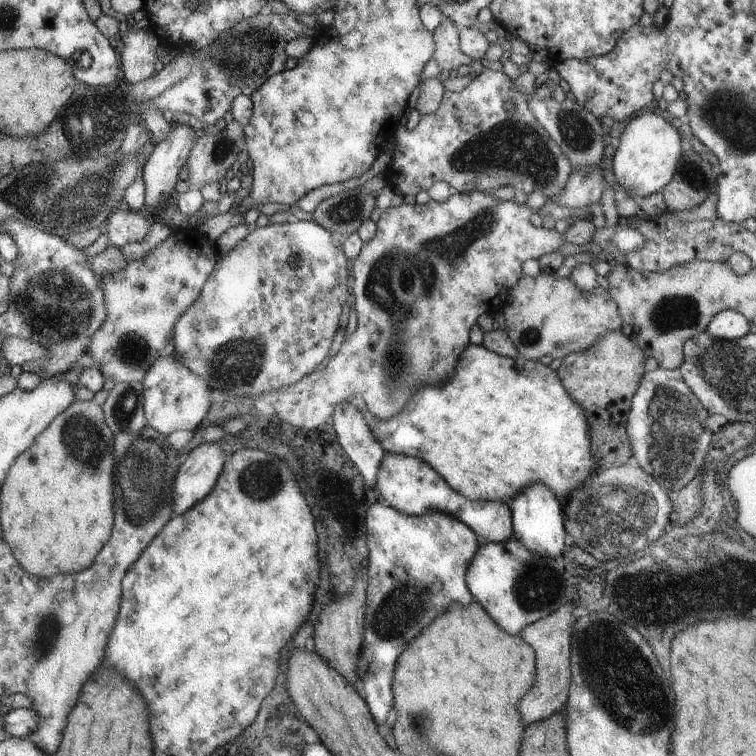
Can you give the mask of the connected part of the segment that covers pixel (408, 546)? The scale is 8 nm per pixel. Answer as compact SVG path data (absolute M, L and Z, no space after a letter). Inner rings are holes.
M378 502L369 508L365 526L369 578L363 646L356 661L356 674L370 717L375 724L382 725L392 709L391 685L399 652L449 602L473 602L464 575L481 541L453 516L439 512L410 516Z

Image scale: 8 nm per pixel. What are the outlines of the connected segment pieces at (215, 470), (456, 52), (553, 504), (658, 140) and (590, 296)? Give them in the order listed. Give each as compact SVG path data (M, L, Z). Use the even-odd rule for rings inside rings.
M205 442L189 450L171 482L173 516L183 514L211 491L225 460L227 455L216 443Z
M442 16L441 23L432 32L432 36L436 40L436 52L433 52L433 60L437 63L441 76L473 61L472 58L461 52L457 34L460 34L457 32L457 28L445 16Z
M537 481L521 488L517 495L506 502L512 514L512 538L521 541L525 548L544 556L557 557L563 554L563 526L561 506L556 494L547 485Z
M645 113L631 117L618 139L619 144L611 160L612 172L617 178L616 187L623 188L629 197L638 196L639 200L660 192L673 178L680 162L681 148L677 130L659 114Z
M546 271L537 276L521 276L509 292L508 300L502 307L505 317L505 328L503 331L511 340L513 346L522 361L535 363L541 356L551 356L552 359L563 359L570 353L581 353L591 347L597 338L601 338L605 332L620 330L621 315L617 303L609 296L608 291L601 288L584 291L580 289L569 278L554 276L554 272Z

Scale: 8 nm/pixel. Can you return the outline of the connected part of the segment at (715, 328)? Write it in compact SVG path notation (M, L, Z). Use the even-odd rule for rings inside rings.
M724 309L709 320L704 332L719 340L732 341L749 333L749 321L741 313Z

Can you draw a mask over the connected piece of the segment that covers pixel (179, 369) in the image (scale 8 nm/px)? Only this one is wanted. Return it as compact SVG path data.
M174 355L162 357L148 369L143 386L143 411L146 426L155 433L169 435L175 431L189 430L195 428L205 419L210 402L208 395L211 392L207 384L186 370L182 364L174 360Z

